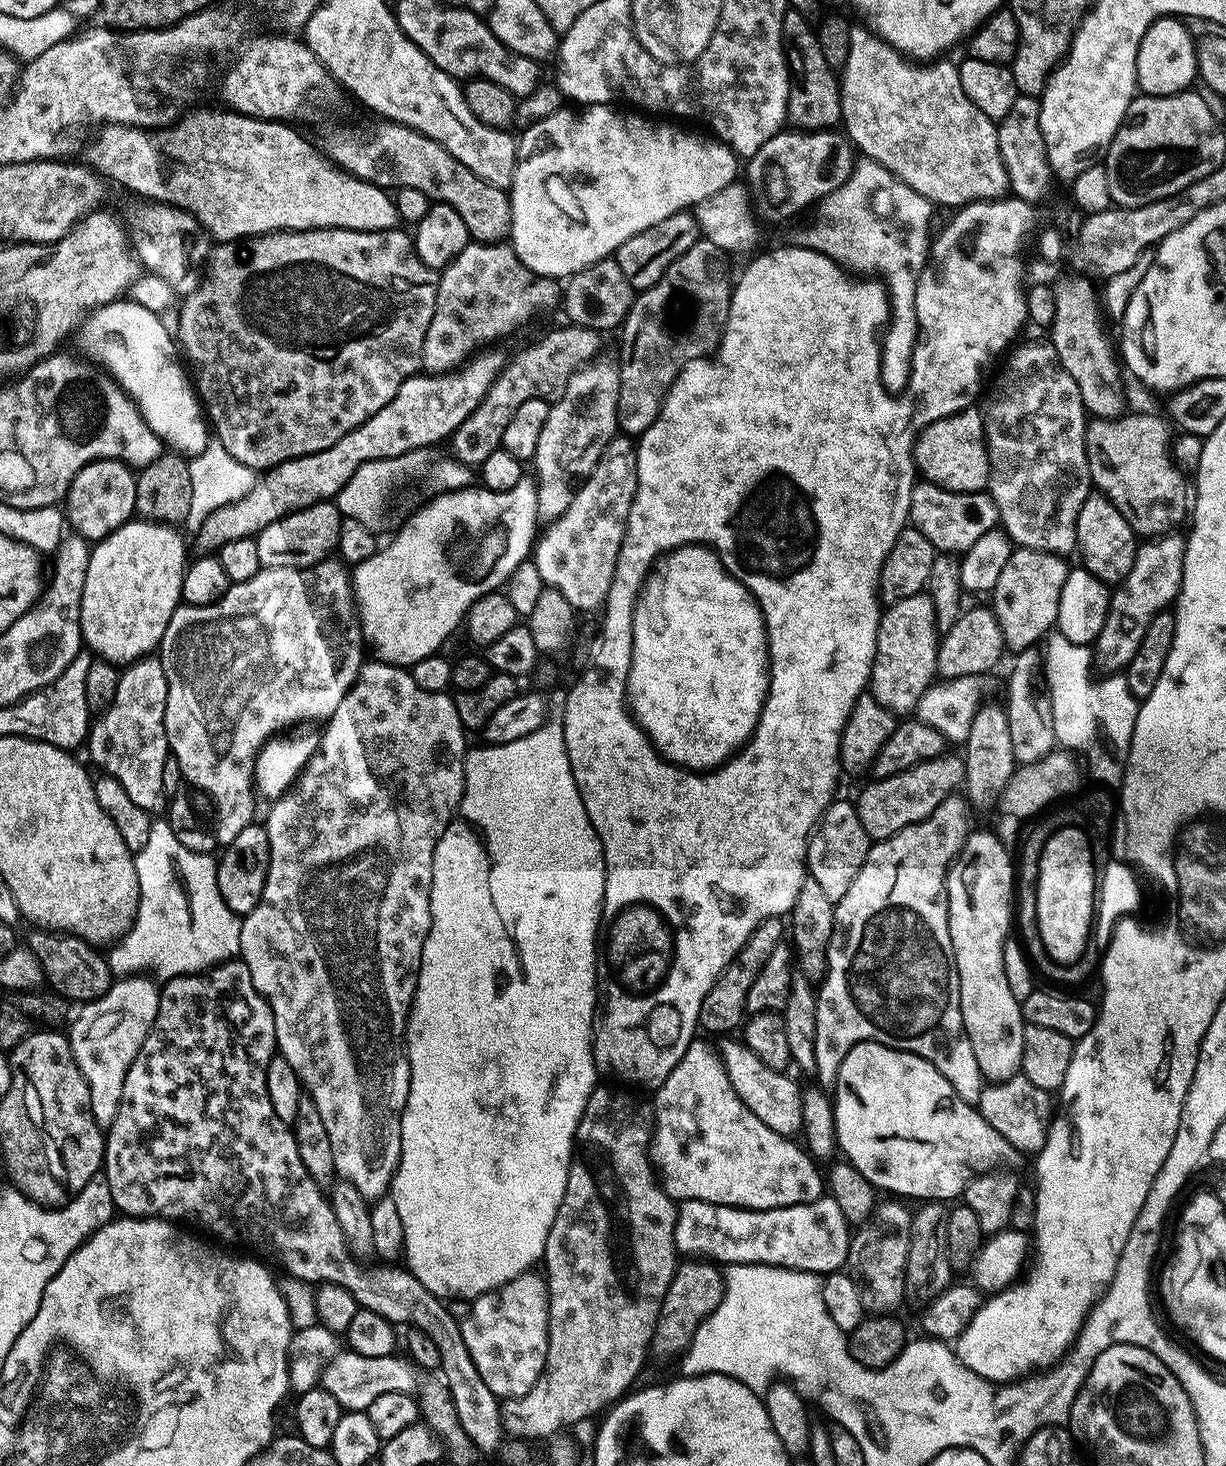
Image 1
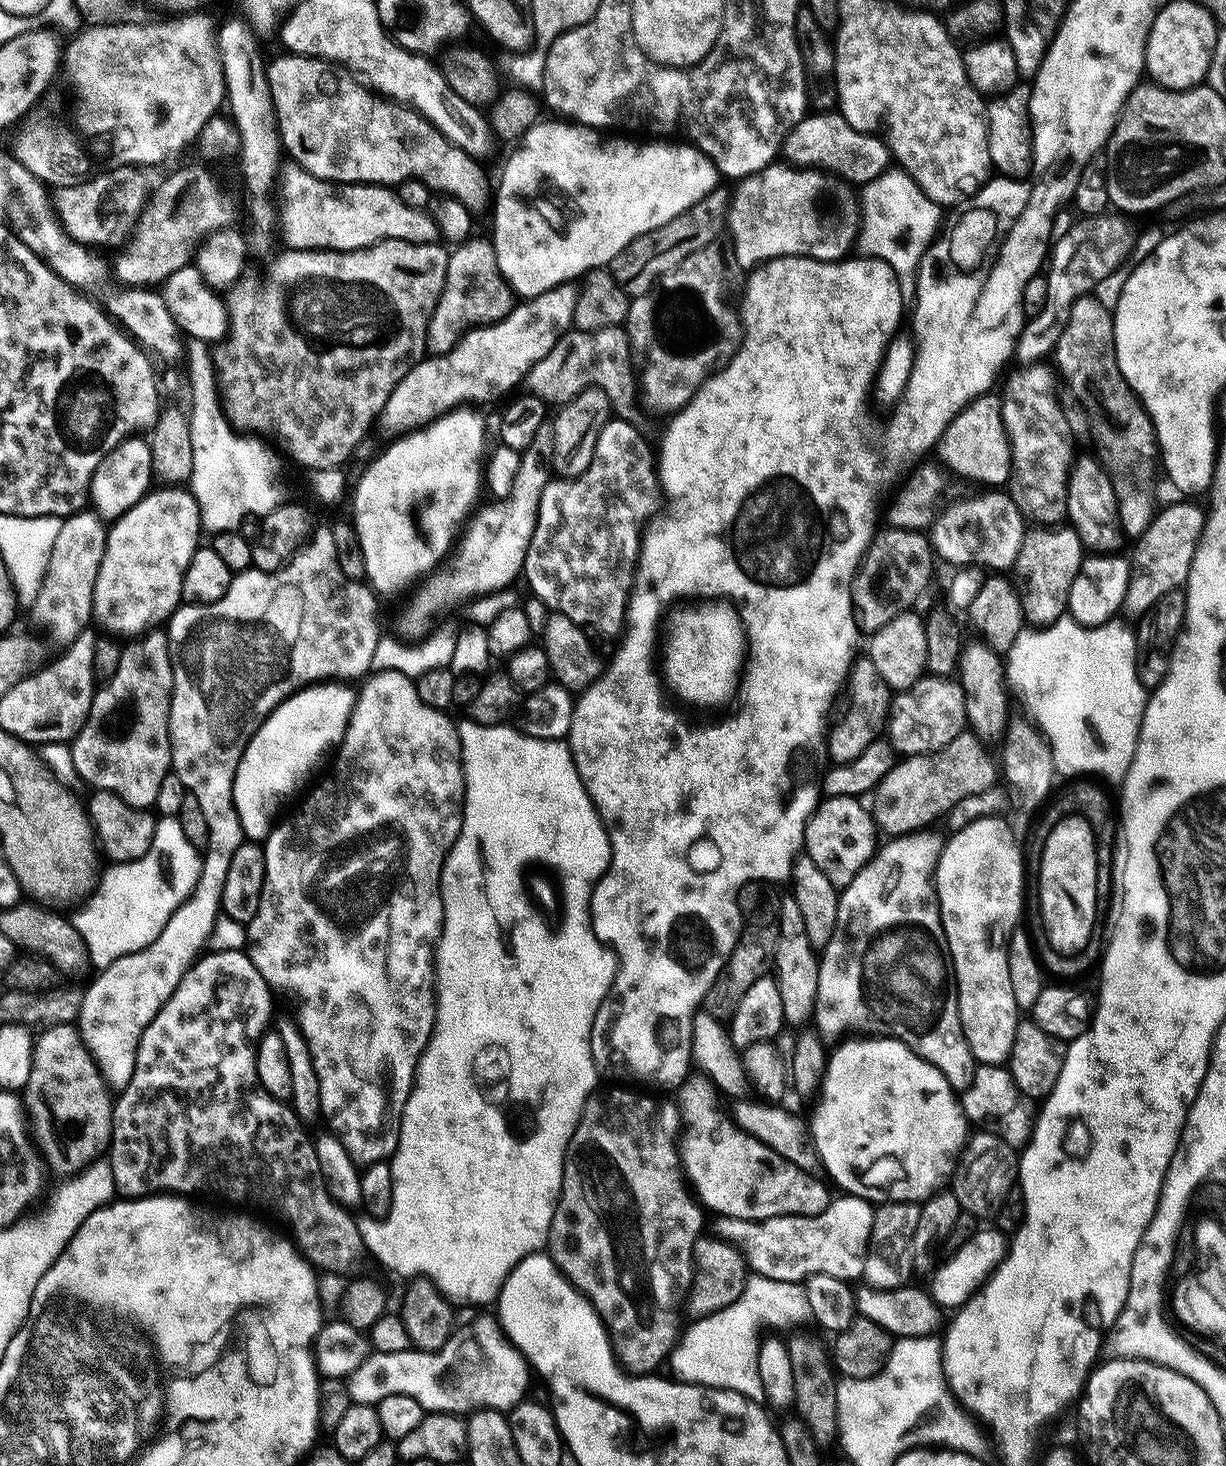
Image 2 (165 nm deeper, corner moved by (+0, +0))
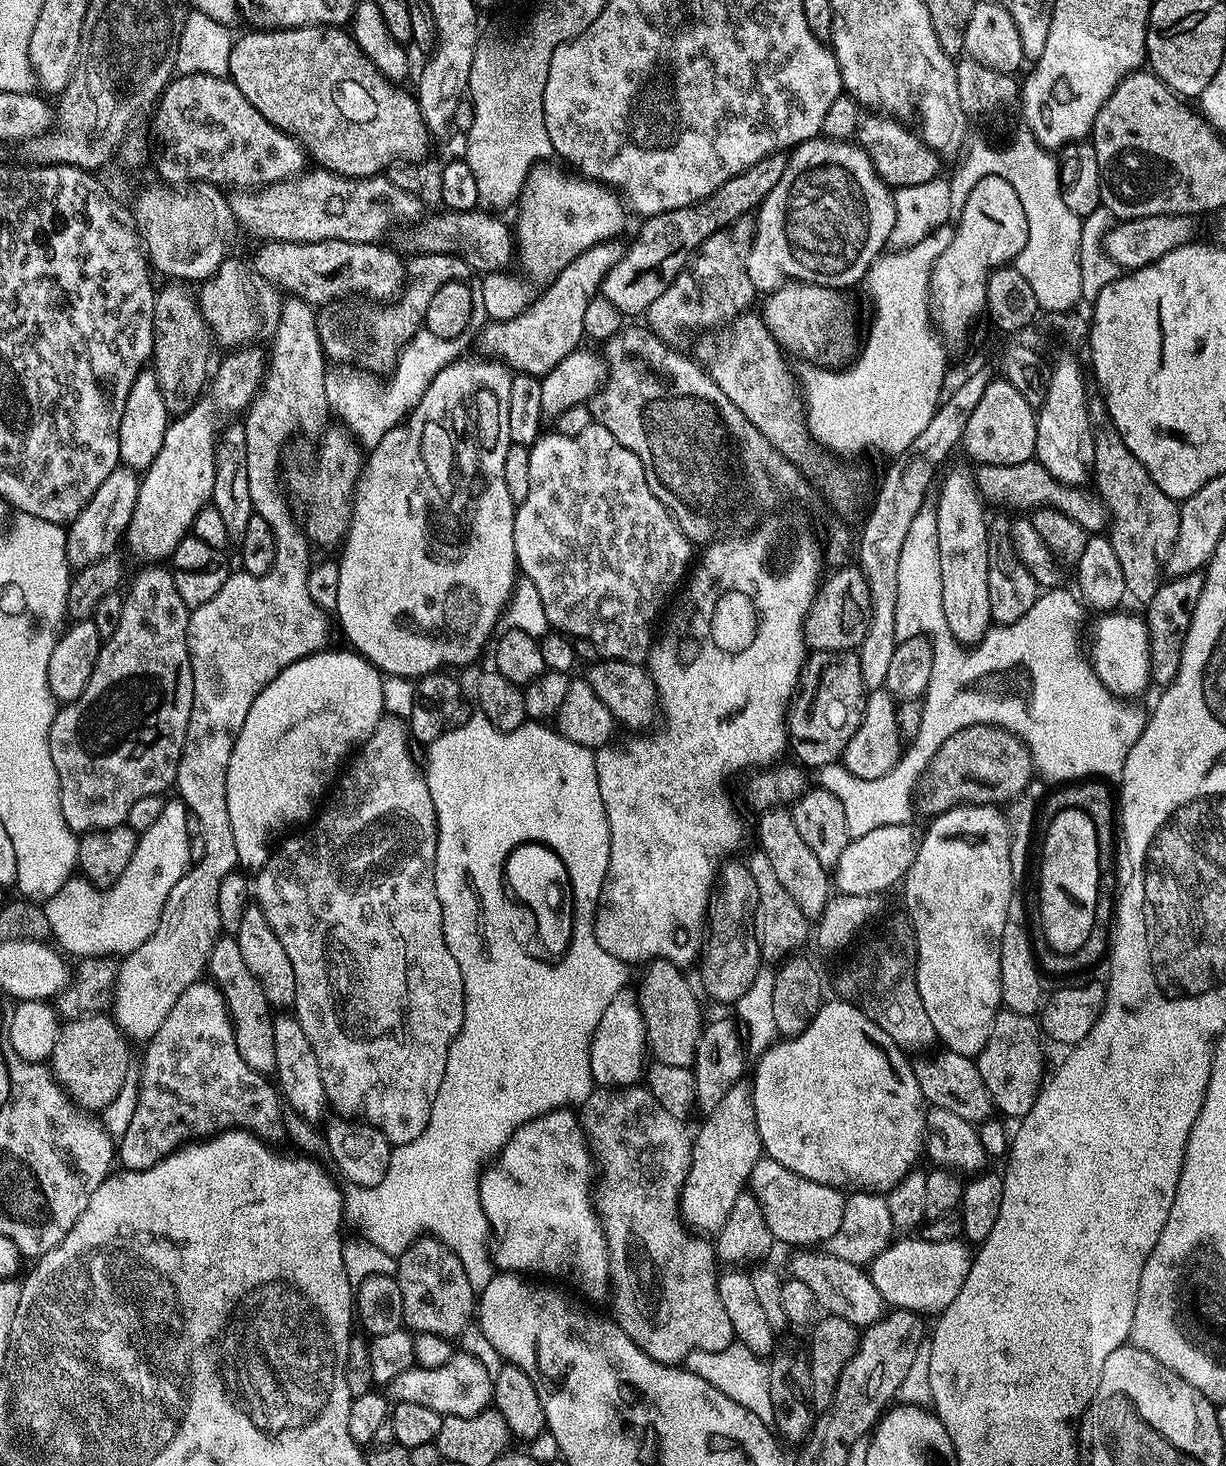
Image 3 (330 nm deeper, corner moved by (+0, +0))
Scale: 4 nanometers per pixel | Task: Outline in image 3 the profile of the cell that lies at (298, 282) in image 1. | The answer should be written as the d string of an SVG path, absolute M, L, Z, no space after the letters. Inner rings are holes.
M426 252L413 255L411 259L406 264L408 285L391 302L369 302L364 298L332 298L316 312L318 332L342 332L340 342L336 342L336 336L318 334L324 350L330 350L330 354L334 354L334 362L337 358L348 358L352 354L368 356L368 362L362 362L362 366L368 366L368 374L391 373L400 352L424 328L426 306L430 306L430 298L434 298L434 294L438 294L438 290L451 280L467 281L473 275L472 268L465 260L450 254ZM344 342L352 342L352 348L344 346Z

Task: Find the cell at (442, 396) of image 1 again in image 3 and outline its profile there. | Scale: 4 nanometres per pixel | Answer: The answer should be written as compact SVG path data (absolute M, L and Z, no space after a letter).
M619 239L603 240L600 244L590 246L574 262L566 265L561 272L552 280L552 283L543 289L544 292L535 297L528 309L522 314L518 314L509 320L493 320L485 323L484 333L478 336L480 348L485 357L507 366L513 373L525 372L531 376L543 378L548 372L554 370L556 366L571 352L577 351L581 347L580 340L585 339L582 322L586 315L586 306L591 302L593 296L597 295L598 289L604 283L604 276L622 258L625 245Z

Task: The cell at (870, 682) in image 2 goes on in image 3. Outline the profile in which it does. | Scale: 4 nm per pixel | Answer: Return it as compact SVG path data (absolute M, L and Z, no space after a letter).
M813 651L805 659L798 691L786 717L790 752L797 756L793 757L808 770L837 763L862 722L865 699L862 666L855 651Z

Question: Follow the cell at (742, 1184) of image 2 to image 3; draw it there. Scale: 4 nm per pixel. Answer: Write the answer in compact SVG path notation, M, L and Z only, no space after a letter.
M761 1158L758 1163L751 1165L751 1169L750 1191L760 1204L760 1209L764 1211L766 1226L770 1226L773 1241L780 1243L781 1240L784 1244L800 1244L796 1246L824 1246L834 1238L834 1234L838 1234L838 1226L842 1226L846 1199L841 1189L831 1188L822 1182L814 1182L810 1178L802 1178L777 1160Z

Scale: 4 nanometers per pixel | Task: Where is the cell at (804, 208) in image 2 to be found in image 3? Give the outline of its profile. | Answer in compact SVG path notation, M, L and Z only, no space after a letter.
M817 138L815 140L804 140L791 149L788 156L788 165L774 190L766 194L766 198L760 204L755 213L756 233L750 250L750 258L746 262L746 270L750 274L750 282L756 287L757 293L767 294L776 291L781 284L788 282L803 282L806 284L822 284L825 288L837 290L848 290L851 284L856 284L865 279L872 263L885 251L886 245L892 239L894 230L894 202L892 201L893 189L885 184L884 180L874 170L870 158L864 153L863 148L855 142L847 140L833 140L831 138Z

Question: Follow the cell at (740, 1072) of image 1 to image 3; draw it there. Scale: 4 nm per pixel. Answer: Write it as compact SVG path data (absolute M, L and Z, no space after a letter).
M653 960L647 965L638 987L640 1012L644 1016L644 1029L648 1034L650 1052L666 1066L692 1068L696 1063L696 1047L704 1031L705 1017L700 1017L700 1004L692 984L683 976L681 965L668 960Z

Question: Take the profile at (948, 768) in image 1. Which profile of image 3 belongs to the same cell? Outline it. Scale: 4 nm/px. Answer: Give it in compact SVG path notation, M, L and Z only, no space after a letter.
M975 724L950 734L926 766L914 791L914 808L925 818L940 816L966 804L1004 806L1021 797L1034 777L1028 745L995 724Z

